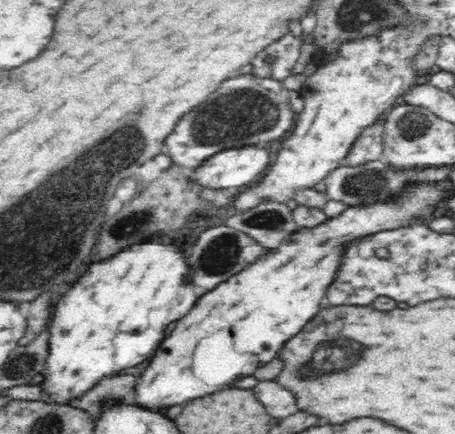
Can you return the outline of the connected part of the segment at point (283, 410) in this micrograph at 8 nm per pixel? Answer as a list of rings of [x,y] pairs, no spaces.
[[[277,380],[259,381],[251,389],[258,400],[262,400],[266,410],[276,418],[290,416],[298,410],[298,398],[294,398],[292,391],[282,386]]]

